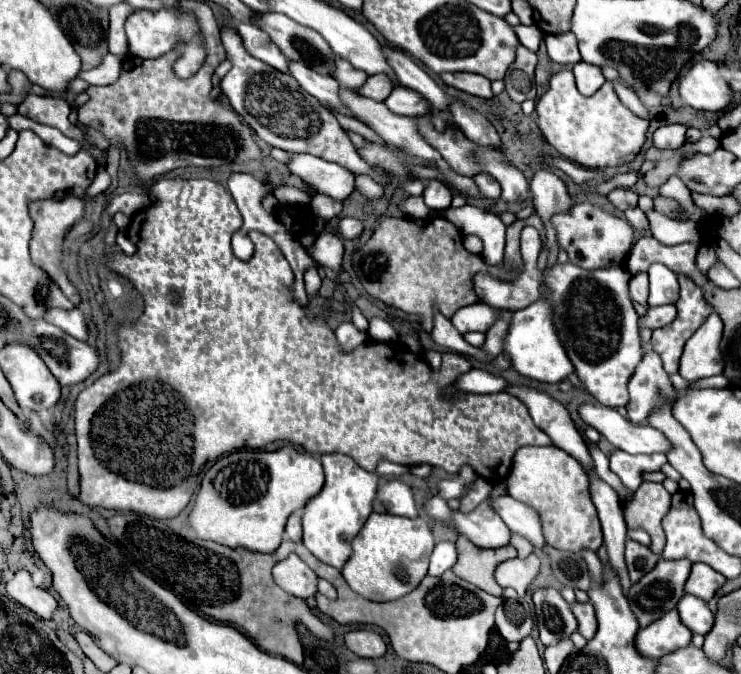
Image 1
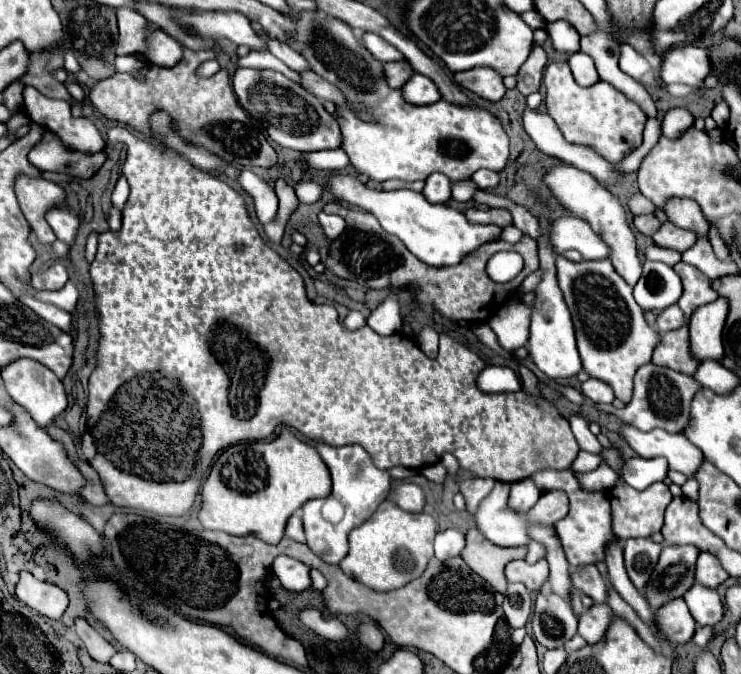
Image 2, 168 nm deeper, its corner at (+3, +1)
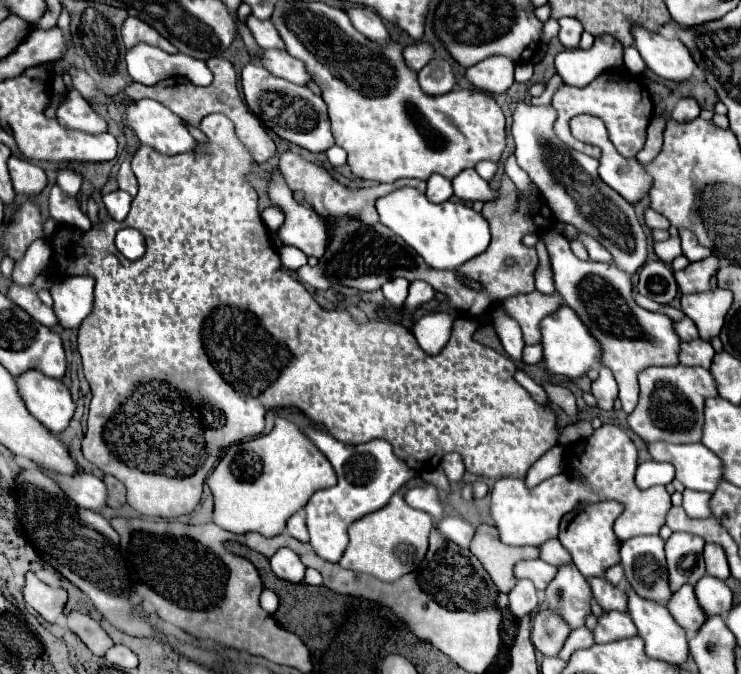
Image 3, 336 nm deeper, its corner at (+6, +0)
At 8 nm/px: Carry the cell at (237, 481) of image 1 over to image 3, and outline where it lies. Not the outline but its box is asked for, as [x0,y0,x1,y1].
[207,418,337,538]

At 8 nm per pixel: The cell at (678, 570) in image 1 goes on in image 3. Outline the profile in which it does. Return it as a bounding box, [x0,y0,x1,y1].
[665,532,705,592]

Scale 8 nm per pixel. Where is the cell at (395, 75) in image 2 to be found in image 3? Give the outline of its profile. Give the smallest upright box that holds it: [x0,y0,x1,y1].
[403,42,435,70]

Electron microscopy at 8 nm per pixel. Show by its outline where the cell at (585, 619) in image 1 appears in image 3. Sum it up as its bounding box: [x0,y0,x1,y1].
[593,612,637,644]

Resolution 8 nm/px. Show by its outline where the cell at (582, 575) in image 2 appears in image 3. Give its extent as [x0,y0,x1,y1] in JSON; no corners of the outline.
[589,578,627,612]

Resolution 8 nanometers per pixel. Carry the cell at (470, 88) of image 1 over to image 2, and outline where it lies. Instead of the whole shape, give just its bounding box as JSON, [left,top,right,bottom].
[454,67,506,101]

